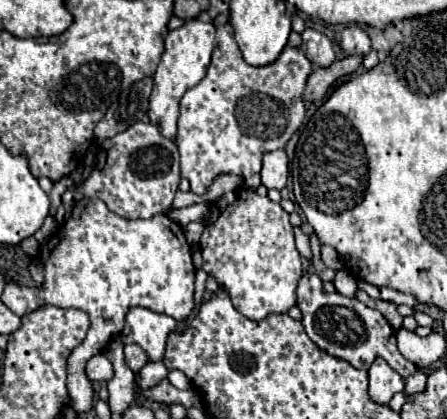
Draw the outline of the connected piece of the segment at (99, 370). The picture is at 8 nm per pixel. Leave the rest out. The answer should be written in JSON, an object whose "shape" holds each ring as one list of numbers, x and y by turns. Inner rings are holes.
{"shape":[[104,353,93,356,86,364,85,372,89,380,108,382,114,375,113,366]]}

